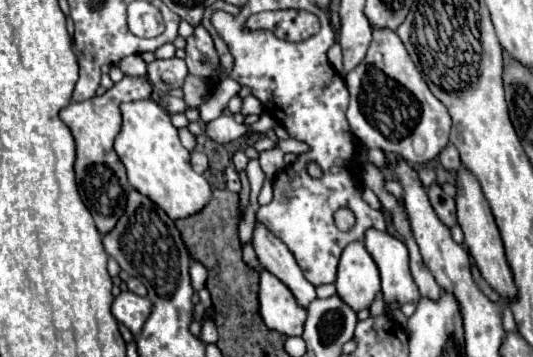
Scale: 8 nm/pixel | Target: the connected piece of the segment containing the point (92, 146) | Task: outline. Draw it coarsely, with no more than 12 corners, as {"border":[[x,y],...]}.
{"border":[[147,76],[59,112],[97,230],[115,228],[131,190],[113,150],[119,106],[151,96]]}

